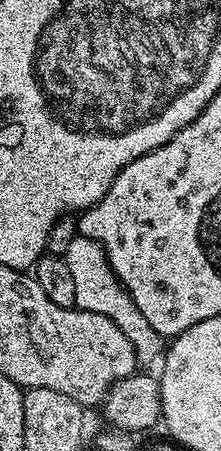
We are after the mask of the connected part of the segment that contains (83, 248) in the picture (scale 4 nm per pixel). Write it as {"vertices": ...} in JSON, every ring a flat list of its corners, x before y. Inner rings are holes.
{"vertices":[[80,235,73,239,73,243,69,243,69,251,65,251,62,258,73,275,73,284,77,290,76,306,85,311,93,311,97,315,105,315,105,319,113,319,113,323,125,333,125,339,133,343,136,362,155,360,158,362,165,353,165,338,157,331,153,331,153,327,149,327,149,319,141,315,137,303,133,303,126,287,111,270,103,246,93,239]]}

